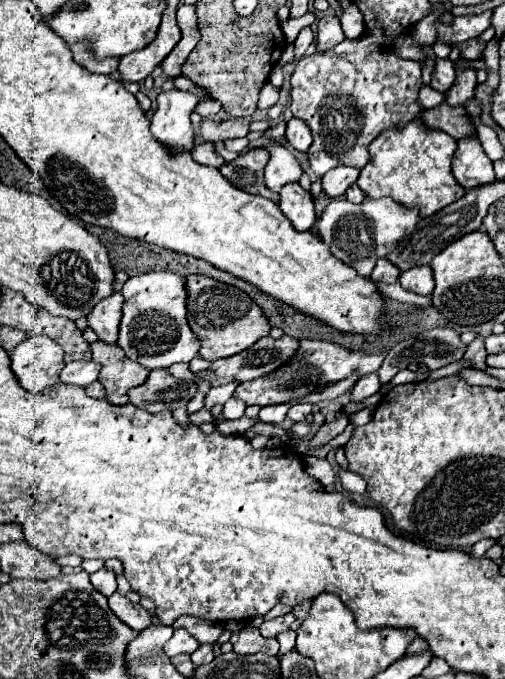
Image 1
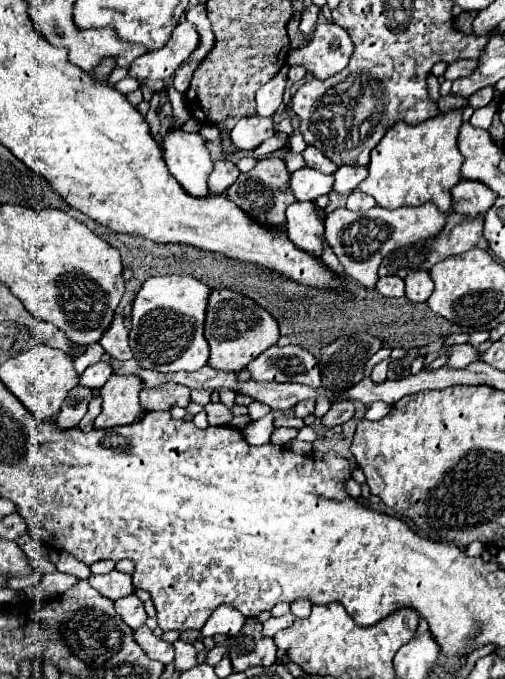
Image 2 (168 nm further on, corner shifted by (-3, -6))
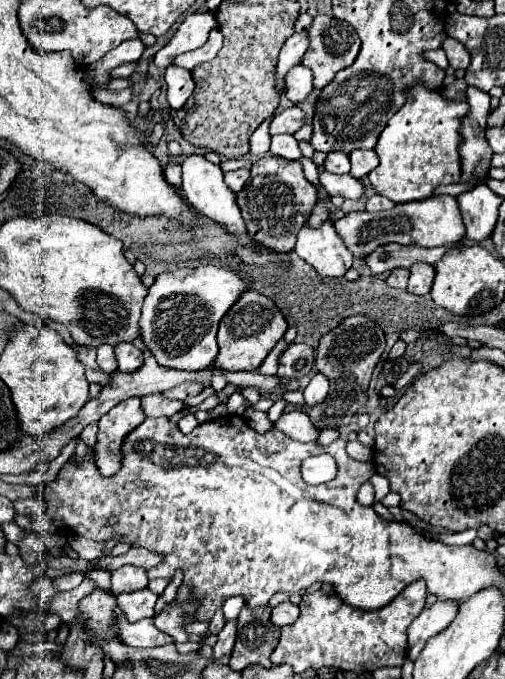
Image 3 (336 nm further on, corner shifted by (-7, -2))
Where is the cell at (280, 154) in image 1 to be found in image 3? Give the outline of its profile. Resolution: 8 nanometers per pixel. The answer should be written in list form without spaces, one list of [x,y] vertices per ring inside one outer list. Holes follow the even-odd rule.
[[[319,170],[319,184],[327,190],[329,196],[357,200],[363,194],[363,186],[359,184],[359,180],[351,178],[351,174],[331,174],[327,170]]]

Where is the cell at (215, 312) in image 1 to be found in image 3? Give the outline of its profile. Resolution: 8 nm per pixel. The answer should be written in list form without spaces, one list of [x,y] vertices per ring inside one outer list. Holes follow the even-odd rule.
[[[247,290],[239,296],[239,300],[231,306],[231,310],[221,318],[217,344],[219,354],[215,358],[215,366],[221,370],[257,370],[265,356],[275,348],[275,344],[283,338],[287,330],[287,322],[277,306],[263,294],[255,290]]]

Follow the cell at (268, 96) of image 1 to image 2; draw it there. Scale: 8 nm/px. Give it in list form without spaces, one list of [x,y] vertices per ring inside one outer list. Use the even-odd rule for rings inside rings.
[[[257,115],[253,116],[253,118],[239,120],[235,124],[235,128],[231,130],[231,142],[239,150],[247,150],[247,152],[257,148],[269,136],[273,136],[273,122],[271,122],[271,118],[261,118],[261,116]]]

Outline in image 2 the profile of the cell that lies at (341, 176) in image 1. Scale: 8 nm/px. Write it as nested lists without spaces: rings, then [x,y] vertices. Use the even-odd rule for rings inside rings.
[[[341,166],[333,176],[335,176],[335,184],[333,184],[335,192],[353,192],[359,186],[359,182],[367,178],[367,168],[365,166]]]

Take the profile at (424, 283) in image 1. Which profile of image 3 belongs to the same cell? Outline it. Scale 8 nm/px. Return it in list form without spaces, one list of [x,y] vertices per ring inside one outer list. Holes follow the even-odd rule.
[[[415,264],[409,268],[411,270],[411,278],[409,278],[409,286],[407,292],[423,296],[431,290],[433,286],[433,278],[435,278],[435,270],[429,264]]]

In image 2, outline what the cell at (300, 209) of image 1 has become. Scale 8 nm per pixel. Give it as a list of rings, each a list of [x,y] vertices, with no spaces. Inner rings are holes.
[[[295,202],[287,208],[287,238],[303,252],[321,258],[325,248],[323,222],[313,202]]]

